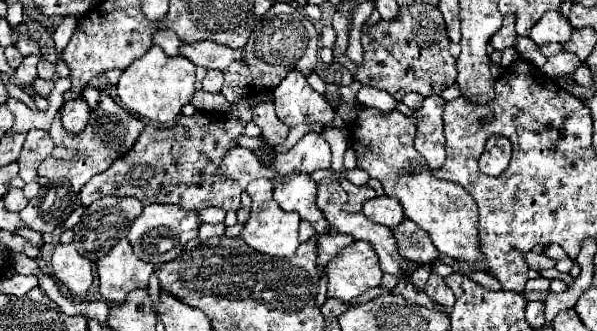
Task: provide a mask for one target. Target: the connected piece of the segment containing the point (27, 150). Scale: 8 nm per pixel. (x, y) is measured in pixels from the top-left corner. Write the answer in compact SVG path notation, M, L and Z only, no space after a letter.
M32 129L26 133L26 143L22 147L22 153L18 157L18 165L20 165L20 177L30 183L36 179L36 171L38 171L38 165L52 153L54 145L52 145L52 139L48 137L46 131L38 131L38 129Z

